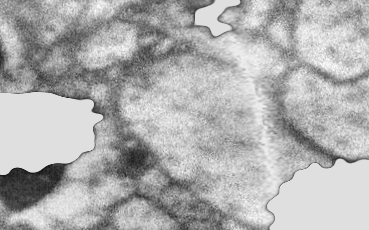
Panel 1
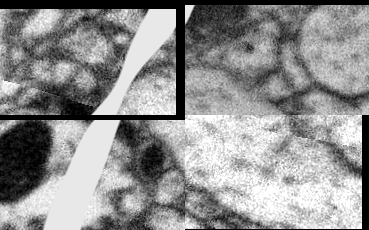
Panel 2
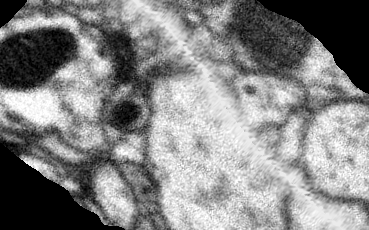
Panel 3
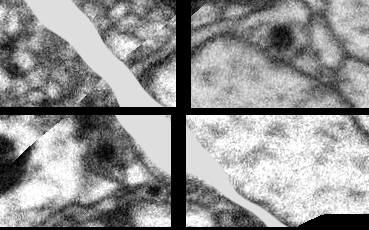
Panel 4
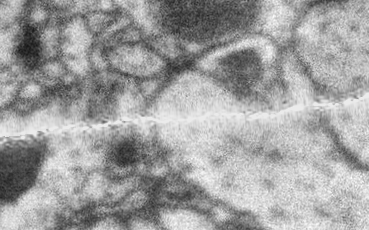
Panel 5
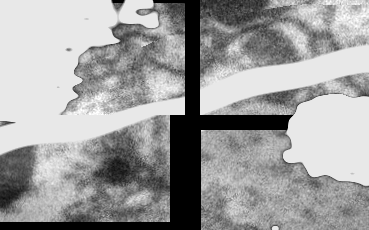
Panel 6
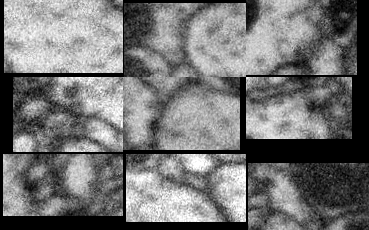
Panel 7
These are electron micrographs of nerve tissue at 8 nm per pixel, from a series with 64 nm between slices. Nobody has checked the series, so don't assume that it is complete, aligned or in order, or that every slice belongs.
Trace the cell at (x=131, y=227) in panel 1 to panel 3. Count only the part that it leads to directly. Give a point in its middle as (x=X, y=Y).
(x=113, y=197)

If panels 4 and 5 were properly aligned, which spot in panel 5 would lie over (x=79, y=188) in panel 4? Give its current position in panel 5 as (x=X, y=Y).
(x=99, y=190)

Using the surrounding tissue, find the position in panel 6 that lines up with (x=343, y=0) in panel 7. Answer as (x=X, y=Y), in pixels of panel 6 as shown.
(x=115, y=166)

